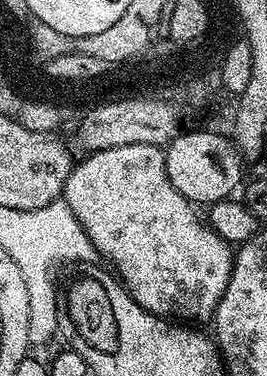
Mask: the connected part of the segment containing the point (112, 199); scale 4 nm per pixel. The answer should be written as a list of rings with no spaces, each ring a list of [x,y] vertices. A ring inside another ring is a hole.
[[[117,145],[113,149],[92,151],[84,154],[82,158],[83,160],[80,163],[78,160],[72,166],[67,183],[63,187],[62,198],[66,199],[69,209],[77,217],[77,221],[81,221],[81,225],[85,229],[85,233],[95,247],[96,252],[100,256],[104,255],[112,263],[110,266],[113,268],[114,274],[118,276],[123,286],[127,288],[127,292],[137,301],[137,305],[141,305],[149,313],[162,315],[171,321],[210,320],[214,316],[217,305],[229,285],[229,277],[235,264],[233,247],[232,244],[225,242],[204,220],[202,223],[199,220],[198,213],[195,212],[198,210],[196,210],[193,204],[184,195],[177,193],[177,189],[173,189],[173,181],[169,181],[169,173],[165,169],[164,148],[162,146],[154,147],[153,145]]]

